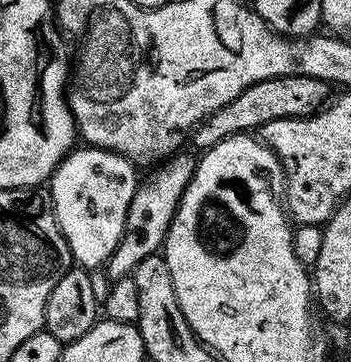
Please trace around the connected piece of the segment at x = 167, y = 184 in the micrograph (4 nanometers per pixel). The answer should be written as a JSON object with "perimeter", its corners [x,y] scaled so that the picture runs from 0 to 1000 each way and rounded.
{"perimeter":[[[516,414],[442,461],[442,472],[419,494],[407,494],[376,564],[368,566],[356,646],[333,680],[330,699],[313,710],[296,740],[299,754],[308,751],[311,776],[368,765],[387,729],[410,718],[413,707],[447,699],[470,677],[476,635],[496,605],[524,519],[556,481],[558,459],[561,434],[544,417]]]}

